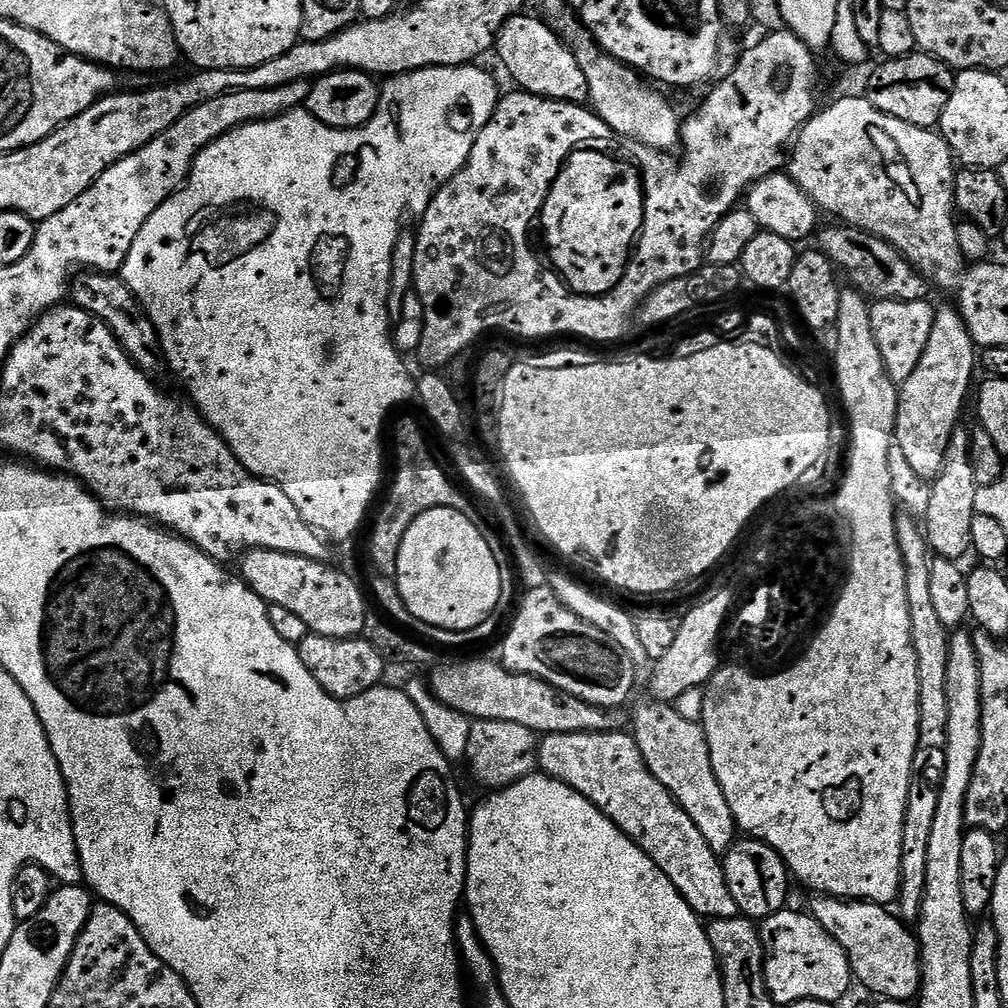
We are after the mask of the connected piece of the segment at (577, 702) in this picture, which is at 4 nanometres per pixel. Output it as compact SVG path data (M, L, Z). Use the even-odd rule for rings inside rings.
M472 660L469 664L456 664L453 668L437 667L430 687L432 695L439 699L446 707L460 711L462 715L477 720L501 720L502 722L514 722L526 726L537 734L574 734L575 732L614 732L623 729L626 724L624 712L599 708L590 702L582 702L582 698L574 698L574 694L566 694L537 676L523 676L517 672L511 672L503 663L491 664L488 660Z

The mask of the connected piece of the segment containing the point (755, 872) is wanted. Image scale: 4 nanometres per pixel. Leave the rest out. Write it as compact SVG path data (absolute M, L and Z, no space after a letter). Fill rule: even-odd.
M737 839L736 843L727 852L723 853L722 863L726 874L726 886L730 886L730 895L734 898L734 902L738 902L738 910L741 916L747 916L749 920L762 922L774 914L785 911L787 904L784 903L788 900L790 873L788 867L784 865L784 859L771 846L764 844L761 840Z

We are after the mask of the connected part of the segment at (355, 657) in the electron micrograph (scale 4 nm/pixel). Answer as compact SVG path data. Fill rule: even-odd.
M317 632L302 638L299 644L302 666L314 674L314 682L335 700L349 700L377 687L384 676L386 661L369 640L363 638L326 638Z

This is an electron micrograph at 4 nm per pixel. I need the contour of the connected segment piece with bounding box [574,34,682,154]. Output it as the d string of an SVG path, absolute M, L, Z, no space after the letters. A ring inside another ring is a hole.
M584 34L577 44L574 44L574 51L580 58L582 66L582 74L586 74L586 86L588 87L588 104L597 116L602 118L602 122L606 122L606 126L610 126L610 130L614 130L618 135L625 136L631 140L638 141L648 148L655 148L657 152L665 154L671 153L671 148L679 149L680 130L682 127L682 116L676 113L676 108L663 96L660 92L655 92L647 83L639 84L637 73L628 65L620 60L615 60L613 56L609 56L607 52L601 50L591 35Z

